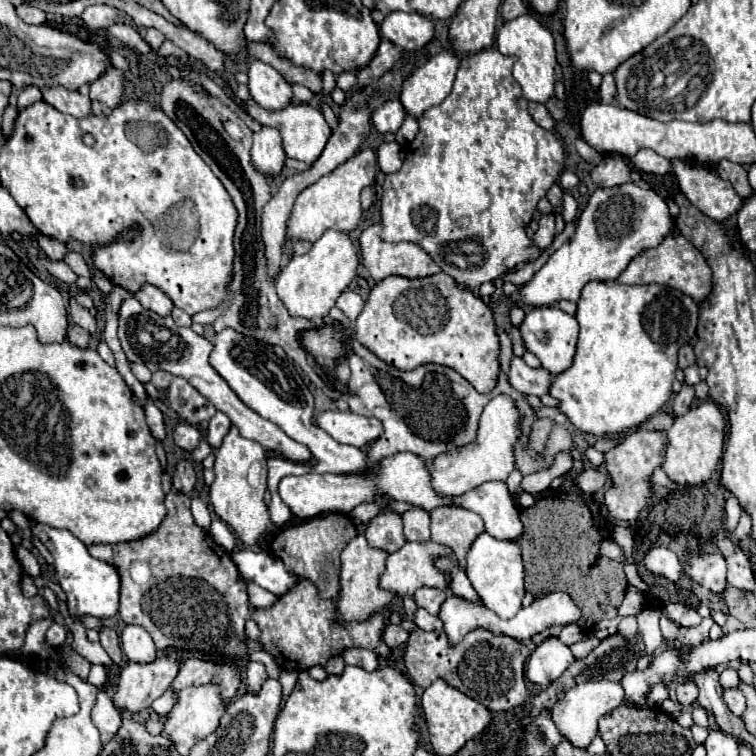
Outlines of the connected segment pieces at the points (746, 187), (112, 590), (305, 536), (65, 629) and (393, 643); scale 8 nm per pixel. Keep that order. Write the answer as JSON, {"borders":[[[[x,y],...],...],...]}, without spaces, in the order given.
{"borders":[[[[722,159],[722,161],[718,163],[716,173],[718,173],[722,179],[730,181],[732,187],[734,187],[734,191],[736,191],[742,199],[746,199],[746,197],[752,195],[752,187],[750,187],[750,183],[748,183],[748,173],[746,173],[746,169],[744,169],[742,165],[732,163],[732,161],[728,161],[728,159]]],[[[34,523],[30,525],[30,531],[40,537],[40,541],[48,547],[48,551],[54,557],[54,569],[60,587],[66,593],[66,605],[68,613],[74,621],[80,621],[82,615],[92,615],[98,619],[108,619],[118,613],[118,591],[120,591],[120,577],[116,569],[104,561],[98,561],[90,557],[86,545],[76,539],[70,531],[66,529],[56,529],[46,523]]],[[[328,513],[306,521],[294,521],[292,525],[284,527],[284,531],[280,531],[272,541],[272,553],[278,555],[286,563],[286,567],[294,571],[298,577],[312,579],[320,587],[322,597],[336,597],[340,587],[338,583],[340,553],[356,535],[358,529],[346,515]]],[[[54,623],[54,625],[48,629],[46,639],[48,639],[48,643],[50,643],[52,647],[60,647],[60,645],[66,641],[68,633],[72,633],[72,631],[70,631],[70,627],[68,627],[66,623]]],[[[388,623],[388,625],[384,627],[382,641],[384,641],[390,649],[394,649],[394,647],[400,647],[400,645],[404,645],[404,643],[408,641],[408,633],[406,633],[400,625],[392,625],[392,623]]]]}

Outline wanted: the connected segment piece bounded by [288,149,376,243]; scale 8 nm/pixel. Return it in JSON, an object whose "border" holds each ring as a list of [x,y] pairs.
{"border":[[[362,149],[354,157],[350,157],[346,163],[338,165],[332,173],[320,177],[316,183],[306,187],[292,207],[290,219],[288,219],[288,239],[298,237],[306,241],[316,241],[328,227],[340,229],[340,231],[352,231],[360,217],[360,191],[374,183],[376,177],[376,155],[372,149]]]}

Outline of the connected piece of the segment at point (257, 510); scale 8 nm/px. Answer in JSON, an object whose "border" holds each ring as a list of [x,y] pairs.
{"border":[[[236,427],[224,437],[222,445],[214,451],[216,463],[214,473],[216,479],[210,485],[210,503],[216,515],[236,533],[236,537],[252,547],[266,533],[270,521],[270,509],[264,501],[266,491],[266,451],[252,439],[246,439],[238,433]]]}

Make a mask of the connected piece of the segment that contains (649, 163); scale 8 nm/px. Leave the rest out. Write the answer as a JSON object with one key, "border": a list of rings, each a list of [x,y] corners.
{"border":[[[640,149],[634,157],[632,157],[632,163],[638,171],[644,171],[644,173],[654,173],[654,175],[664,175],[670,171],[670,161],[662,155],[658,155],[656,151],[652,149]]]}

